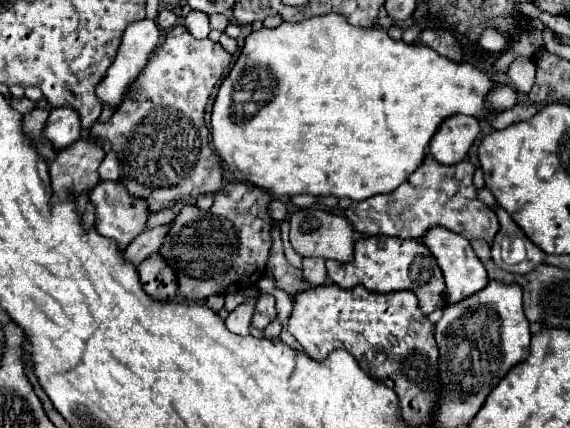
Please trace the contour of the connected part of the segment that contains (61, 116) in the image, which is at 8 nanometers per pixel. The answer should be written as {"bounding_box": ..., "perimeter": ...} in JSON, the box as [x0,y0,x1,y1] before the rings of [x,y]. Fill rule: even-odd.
{"bounding_box":[42,109,80,151],"perimeter":[[[52,109],[42,133],[56,151],[64,149],[80,139],[80,117],[70,109]]]}

